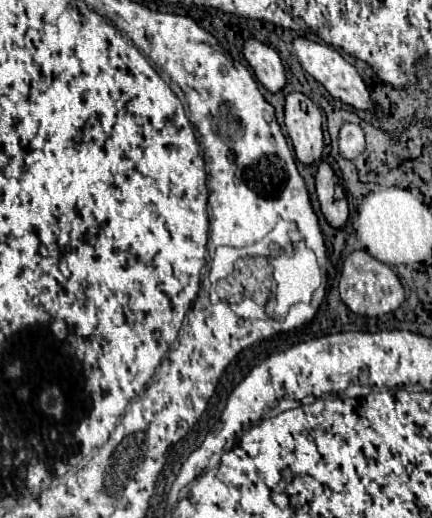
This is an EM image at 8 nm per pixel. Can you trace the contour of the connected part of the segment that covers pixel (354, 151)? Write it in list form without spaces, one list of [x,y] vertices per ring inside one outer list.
[[[343,125],[339,131],[339,155],[343,159],[355,159],[363,153],[365,149],[365,135],[361,131],[361,127],[357,125]]]

